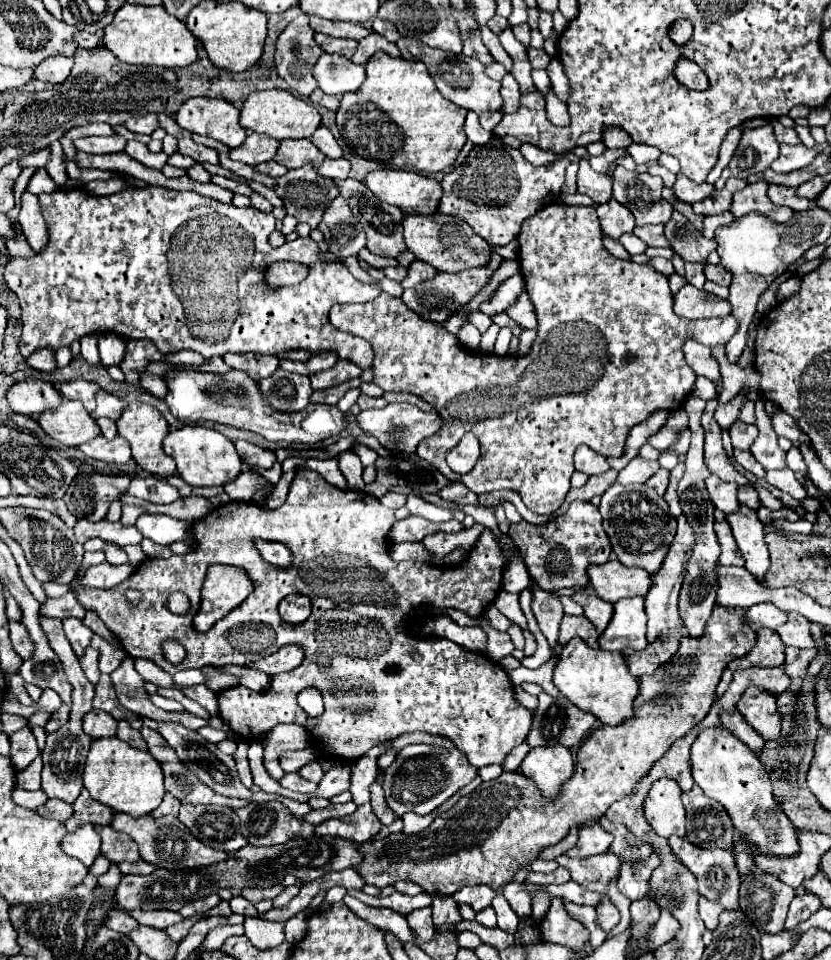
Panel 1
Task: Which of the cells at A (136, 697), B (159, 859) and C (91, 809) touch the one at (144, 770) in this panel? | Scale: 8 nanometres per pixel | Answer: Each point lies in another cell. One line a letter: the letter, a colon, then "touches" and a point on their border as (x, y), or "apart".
A: apart
B: touches (130, 815)
C: touches (97, 800)

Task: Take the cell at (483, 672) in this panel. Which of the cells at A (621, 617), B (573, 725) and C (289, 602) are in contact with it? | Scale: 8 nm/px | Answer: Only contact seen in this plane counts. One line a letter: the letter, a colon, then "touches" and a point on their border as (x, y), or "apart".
A: apart
B: touches (530, 726)
C: touches (299, 622)

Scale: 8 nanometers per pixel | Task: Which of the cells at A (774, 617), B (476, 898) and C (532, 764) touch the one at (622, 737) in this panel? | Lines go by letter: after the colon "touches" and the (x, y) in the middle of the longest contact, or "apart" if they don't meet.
A: touches (748, 621)
B: touches (477, 884)
C: touches (561, 786)

